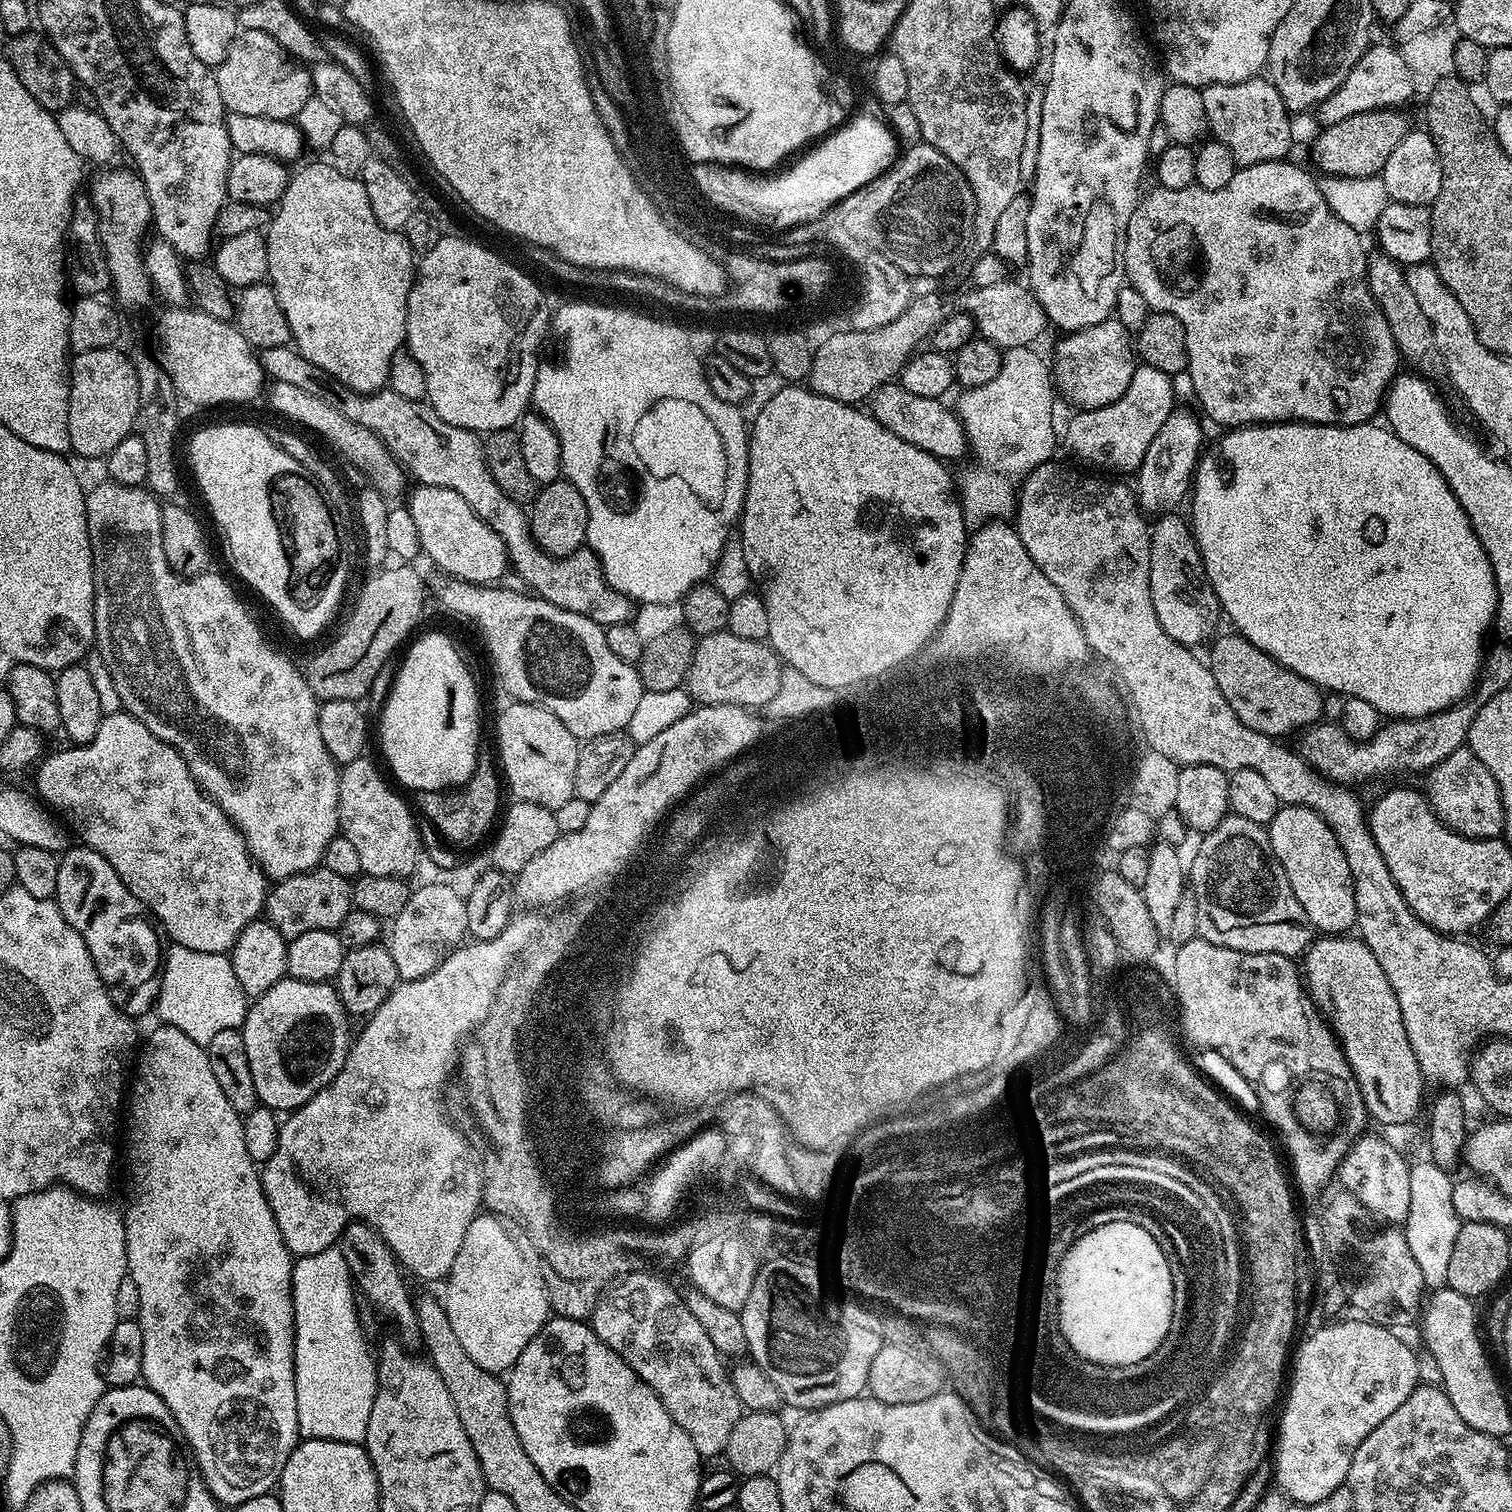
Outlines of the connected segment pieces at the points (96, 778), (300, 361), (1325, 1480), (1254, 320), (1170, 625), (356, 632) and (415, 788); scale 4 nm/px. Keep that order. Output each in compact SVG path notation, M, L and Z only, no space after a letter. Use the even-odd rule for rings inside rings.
M123 710L105 716L104 721L98 726L98 734L94 734L94 738L88 744L67 747L62 749L61 752L54 753L53 756L50 756L50 754L45 755L39 761L38 767L40 769L36 772L35 795L49 809L59 813L65 821L68 819L72 823L73 829L71 828L71 831L73 833L76 831L84 839L81 841L87 847L92 848L98 854L102 854L102 858L106 858L106 862L110 862L110 866L114 866L118 878L122 878L122 882L130 890L130 894L134 894L134 898L142 901L144 907L148 909L153 917L157 916L160 919L161 925L159 924L159 927L162 929L162 932L162 927L164 927L165 933L163 932L163 935L165 937L168 935L172 944L181 944L190 950L202 950L203 952L231 953L238 934L242 934L244 927L263 913L264 899L268 896L270 884L263 870L260 869L260 865L248 853L248 847L244 841L244 835L240 833L240 829L200 789L199 782L190 774L188 763L180 756L177 748L172 748L154 734L150 734L150 730L146 730L146 726L142 721Z
M288 344L259 349L258 355L260 367L269 381L287 382L289 386L306 390L306 394L320 396L322 402L334 406L338 414L346 414L350 422L358 422L358 426L366 426L366 430L374 432L405 473L411 479L413 476L413 481L430 486L446 486L446 490L458 493L470 505L470 510L474 510L474 514L478 514L478 518L482 518L482 522L486 522L486 526L490 526L490 530L502 538L511 571L516 571L525 589L562 610L582 614L605 626L626 624L633 619L633 601L604 580L600 559L592 553L591 548L585 546L569 556L554 557L538 546L528 525L529 513L511 501L502 487L494 482L484 460L484 444L477 433L450 426L450 422L442 422L442 418L438 418L436 411L427 403L407 400L397 392L350 390L338 382L338 378L325 376L318 366L314 366L314 362L310 362L310 358Z
M1368 1318L1356 1319L1340 1320L1317 1332L1309 1331L1299 1341L1300 1349L1295 1349L1290 1364L1290 1383L1283 1401L1284 1413L1280 1416L1280 1437L1274 1440L1275 1487L1300 1504L1322 1502L1322 1498L1334 1494L1334 1490L1342 1486L1350 1470L1354 1450L1362 1446L1366 1434L1370 1434L1370 1430L1374 1430L1374 1426L1379 1426L1384 1419L1390 1418L1390 1414L1394 1414L1394 1410L1398 1410L1398 1406L1402 1406L1402 1402L1406 1402L1406 1398L1410 1398L1412 1391L1421 1383L1417 1353L1412 1352L1410 1345L1403 1344L1391 1327L1372 1323Z
M1283 159L1275 160L1274 162L1262 162L1254 166L1246 166L1245 168L1237 167L1234 178L1230 178L1230 186L1222 186L1222 190L1206 190L1205 188L1197 188L1195 186L1186 190L1166 190L1159 186L1153 187L1153 192L1149 196L1147 193L1141 199L1130 218L1128 237L1126 238L1126 250L1124 251L1124 275L1127 283L1139 292L1139 294L1142 294L1146 306L1152 312L1174 314L1174 318L1178 318L1178 322L1182 322L1182 330L1186 330L1186 354L1188 355L1188 367L1186 370L1190 374L1191 381L1194 382L1194 400L1200 403L1201 410L1214 423L1225 424L1223 427L1228 430L1243 428L1249 424L1286 424L1289 422L1299 422L1302 424L1341 424L1346 426L1367 423L1375 417L1372 415L1379 408L1381 411L1382 405L1386 400L1386 393L1398 375L1396 367L1402 364L1400 351L1396 349L1396 343L1394 342L1394 334L1390 334L1390 326L1386 322L1386 318L1382 314L1378 302L1368 292L1368 258L1370 252L1369 249L1364 249L1365 237L1358 230L1354 230L1354 226L1346 226L1346 222L1342 222L1342 218L1338 218L1338 214L1334 214L1334 210L1330 210L1326 198L1322 198L1322 190L1320 189L1317 177L1312 177L1306 169L1299 168L1296 164L1288 163L1287 159Z
M1164 514L1159 517L1160 520L1157 524L1151 525L1150 531L1152 533L1152 541L1150 542L1150 598L1154 602L1154 614L1158 614L1158 622L1162 626L1162 630L1166 630L1166 634L1170 634L1170 638L1174 638L1178 643L1185 646L1197 646L1196 644L1207 645L1209 641L1217 635L1220 620L1222 624L1222 609L1218 598L1214 594L1214 586L1210 586L1210 578L1206 574L1204 569L1204 563L1202 562L1202 554L1198 550L1196 540L1192 537L1192 530L1187 519L1184 520L1180 517L1180 514Z
M412 566L396 567L400 568L385 567L380 570L385 572L370 577L361 586L360 597L357 598L344 629L306 667L308 685L317 701L363 701L362 698L371 690L376 675L391 658L392 651L417 631L416 623L424 612L424 580Z
M428 632L425 636L419 636L407 645L408 653L400 664L400 673L388 692L384 713L380 716L380 744L384 747L384 756L388 759L393 774L400 776L401 782L412 788L413 793L443 792L445 788L456 788L467 782L476 769L478 753L481 751L480 700L476 697L472 672L464 665L451 638L440 632Z

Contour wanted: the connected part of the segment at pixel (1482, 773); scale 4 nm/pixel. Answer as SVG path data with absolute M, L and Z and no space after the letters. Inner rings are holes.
M1466 746L1460 747L1448 758L1438 762L1426 772L1426 795L1436 817L1446 827L1471 840L1495 840L1504 830L1504 807L1494 782L1494 774L1478 762L1478 758Z

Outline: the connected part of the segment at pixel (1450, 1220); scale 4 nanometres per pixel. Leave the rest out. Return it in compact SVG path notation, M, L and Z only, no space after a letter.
M1424 1158L1422 1162L1411 1165L1411 1195L1409 1214L1404 1221L1404 1231L1408 1246L1429 1289L1445 1287L1448 1283L1446 1270L1450 1270L1451 1251L1458 1236L1461 1219L1454 1210L1454 1182L1445 1168L1440 1168L1431 1160Z

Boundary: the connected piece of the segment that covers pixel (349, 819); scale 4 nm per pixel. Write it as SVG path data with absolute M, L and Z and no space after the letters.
M368 758L355 760L340 768L338 806L340 832L350 838L356 848L363 875L378 878L411 877L414 870L413 861L422 849L420 832L416 829L417 817L410 804L408 809L407 802L384 781L383 774Z

